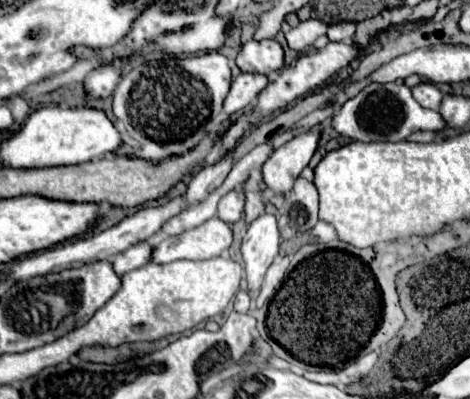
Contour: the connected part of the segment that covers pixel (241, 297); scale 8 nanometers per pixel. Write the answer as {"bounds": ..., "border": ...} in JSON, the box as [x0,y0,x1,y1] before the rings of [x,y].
{"bounds":[234,291,250,313],"border":[[[238,291],[234,297],[234,311],[246,313],[250,309],[250,295],[246,291]]]}

